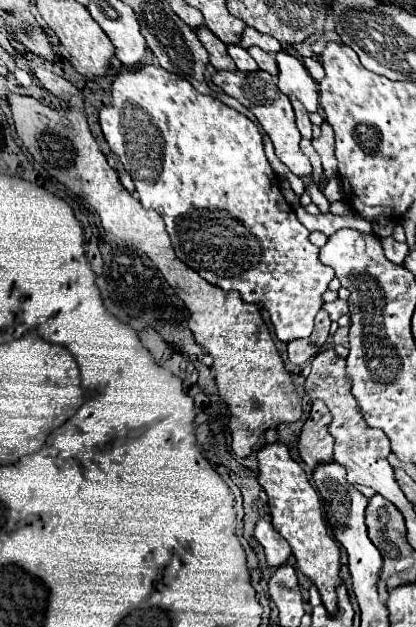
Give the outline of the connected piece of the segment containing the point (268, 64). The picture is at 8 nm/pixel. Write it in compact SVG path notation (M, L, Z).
M249 47L247 51L249 51L251 57L257 61L259 69L263 69L263 71L267 71L267 73L271 73L271 75L277 75L277 73L279 73L273 55L269 55L267 51L263 51L263 49L259 49L259 47Z

